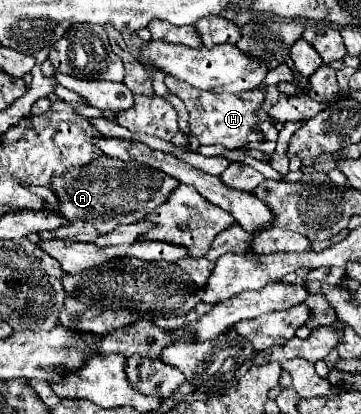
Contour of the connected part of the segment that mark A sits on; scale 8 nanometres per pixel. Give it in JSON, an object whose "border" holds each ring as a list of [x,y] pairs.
{"border":[[[101,157],[99,161],[91,161],[91,165],[85,165],[83,169],[67,171],[67,177],[53,179],[53,191],[61,201],[59,213],[67,215],[71,225],[69,229],[39,235],[41,239],[95,241],[99,235],[113,231],[115,225],[143,221],[149,211],[157,209],[167,201],[167,197],[177,189],[177,185],[179,181],[175,181],[173,177],[147,165],[139,165],[137,161]]]}

